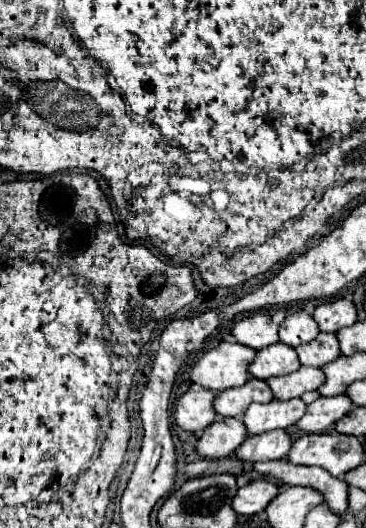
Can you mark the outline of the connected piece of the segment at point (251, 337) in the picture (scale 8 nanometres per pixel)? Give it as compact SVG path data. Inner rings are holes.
M253 314L253 316L239 320L231 334L235 336L239 344L261 350L269 344L279 342L277 330L279 330L279 324L275 324L269 314Z

